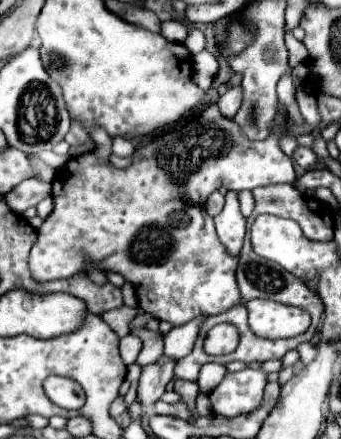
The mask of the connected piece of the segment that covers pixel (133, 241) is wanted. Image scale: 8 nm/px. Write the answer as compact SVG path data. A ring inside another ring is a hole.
M213 103L201 113L201 117L187 121L183 127L169 131L167 135L135 151L133 165L127 169L115 169L111 163L101 163L95 153L79 155L79 159L69 159L55 173L55 207L39 227L37 243L31 249L29 267L32 277L39 282L69 279L71 275L85 273L89 259L101 271L121 273L125 281L135 287L139 307L161 321L185 325L197 315L219 315L229 311L231 307L241 303L239 287L235 281L239 259L235 255L229 255L229 251L219 241L215 227L205 227L205 201L219 187L225 187L229 191L251 191L259 185L293 183L293 161L279 147L281 131L289 137L299 137L309 135L313 127L305 121L295 123L287 111L281 111L275 117L275 131L267 139L251 143L237 133L233 121L219 115L217 105ZM165 169L173 169L173 177Z

